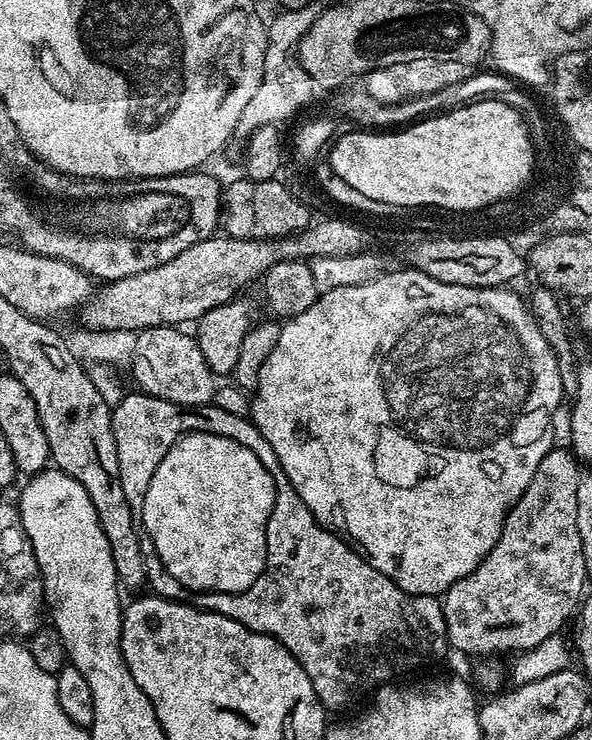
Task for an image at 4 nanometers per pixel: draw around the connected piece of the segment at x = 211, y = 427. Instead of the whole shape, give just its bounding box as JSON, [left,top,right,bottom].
[112,390,278,510]

